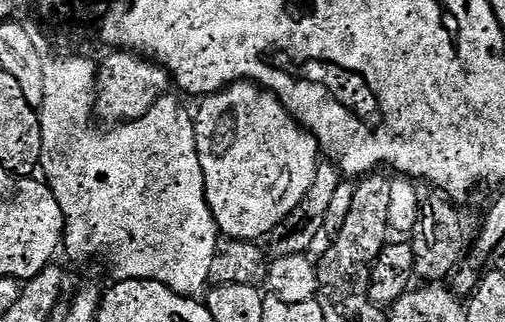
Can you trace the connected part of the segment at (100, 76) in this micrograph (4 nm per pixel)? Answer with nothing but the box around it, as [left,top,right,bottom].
[96,51,170,126]

